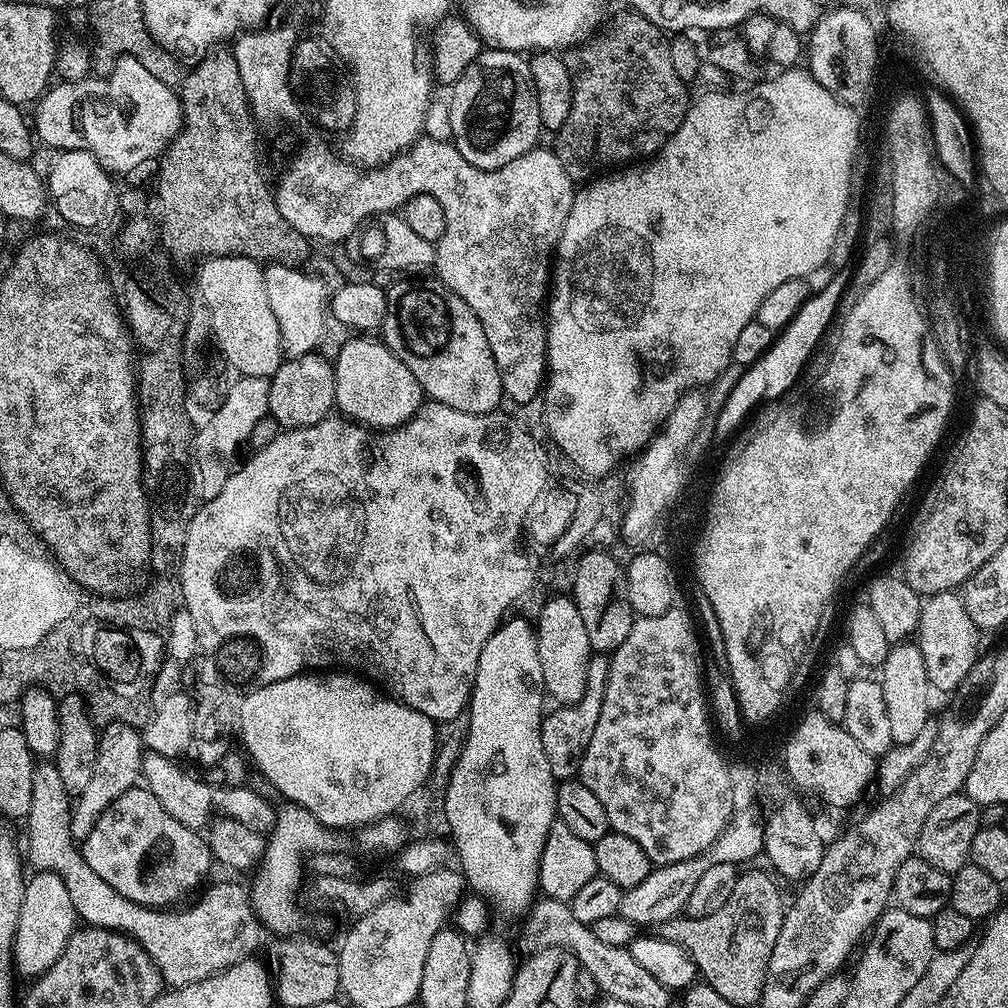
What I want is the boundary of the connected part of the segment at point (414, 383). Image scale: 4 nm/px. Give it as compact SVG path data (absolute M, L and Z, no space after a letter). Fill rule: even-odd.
M352 338L334 356L336 370L335 407L347 419L369 429L401 428L425 403L426 397L418 378L379 339Z

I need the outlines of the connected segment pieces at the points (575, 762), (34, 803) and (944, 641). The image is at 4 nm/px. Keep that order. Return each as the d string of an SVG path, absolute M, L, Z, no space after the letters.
M593 654L586 670L586 694L582 694L582 698L573 704L553 707L553 712L551 709L540 721L542 750L546 750L546 762L550 762L550 770L557 781L579 777L586 746L590 746L594 726L598 726L598 714L602 714L602 698L606 694L608 681L608 661L607 655Z
M40 762L37 763L36 769L34 770L34 795L30 801L30 814L26 818L26 825L28 824L28 856L26 852L26 860L33 869L42 872L56 872L62 878L62 882L66 882L66 891L70 894L70 902L74 902L74 910L76 911L77 917L87 927L90 928L105 928L111 932L122 932L125 936L132 937L137 944L143 946L146 950L146 954L150 954L150 958L154 962L154 966L158 966L160 971L161 981L168 988L181 988L182 986L190 986L194 982L202 982L206 978L216 976L220 972L224 972L227 968L233 968L235 964L240 963L245 958L251 957L252 952L256 948L256 931L262 928L261 921L257 920L256 912L252 909L252 902L250 899L250 892L247 887L243 888L240 884L216 884L213 888L205 887L203 889L204 897L197 902L193 908L186 908L182 912L176 912L180 910L161 910L159 908L147 908L142 906L138 902L130 902L130 898L122 898L122 894L118 894L118 890L114 890L114 886L110 886L107 882L102 882L102 878L98 878L98 874L94 874L94 870L90 870L90 866L86 866L86 858L84 857L83 851L74 843L72 835L70 834L70 818L72 817L72 810L74 804L68 795L66 786L62 786L62 777L59 776L58 770L56 769L55 763L52 762Z
M959 591L939 592L927 597L920 606L920 621L915 637L926 664L926 678L938 693L952 692L972 672L980 656L982 629L970 618Z

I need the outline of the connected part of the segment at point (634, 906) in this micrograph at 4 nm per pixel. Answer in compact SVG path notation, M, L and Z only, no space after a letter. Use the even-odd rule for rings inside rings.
M737 807L733 811L732 819L724 833L708 848L706 855L695 856L690 860L683 860L674 864L661 864L653 867L645 880L638 882L638 886L624 889L624 897L620 903L619 917L629 920L634 926L653 924L659 926L667 920L675 920L688 907L690 894L694 894L694 886L698 886L698 878L706 874L711 863L726 862L736 864L740 860L748 860L755 852L764 847L764 830L758 823L758 816L746 809Z

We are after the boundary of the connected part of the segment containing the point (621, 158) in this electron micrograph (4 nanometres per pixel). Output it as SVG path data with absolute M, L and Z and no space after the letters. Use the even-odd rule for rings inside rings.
M637 14L617 32L597 44L585 43L567 53L572 70L572 106L570 118L557 132L556 157L573 182L588 182L609 170L644 162L656 155L666 141L682 126L690 107L690 88L679 78L670 60L670 40L665 31Z

